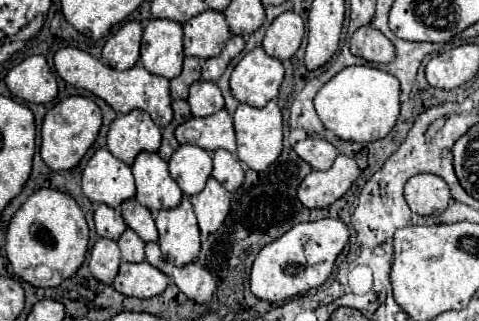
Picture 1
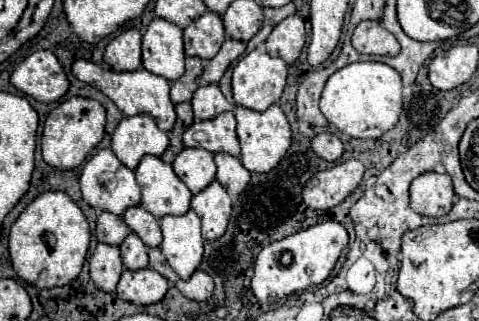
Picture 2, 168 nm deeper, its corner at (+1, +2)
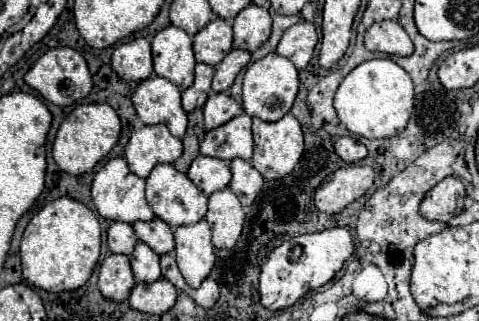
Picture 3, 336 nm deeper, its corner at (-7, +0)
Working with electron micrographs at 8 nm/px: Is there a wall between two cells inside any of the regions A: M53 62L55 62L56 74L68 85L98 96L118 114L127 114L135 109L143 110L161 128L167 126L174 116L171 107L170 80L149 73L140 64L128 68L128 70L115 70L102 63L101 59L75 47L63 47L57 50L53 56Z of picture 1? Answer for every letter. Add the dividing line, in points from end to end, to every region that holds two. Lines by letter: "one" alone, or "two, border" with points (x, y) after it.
A: one

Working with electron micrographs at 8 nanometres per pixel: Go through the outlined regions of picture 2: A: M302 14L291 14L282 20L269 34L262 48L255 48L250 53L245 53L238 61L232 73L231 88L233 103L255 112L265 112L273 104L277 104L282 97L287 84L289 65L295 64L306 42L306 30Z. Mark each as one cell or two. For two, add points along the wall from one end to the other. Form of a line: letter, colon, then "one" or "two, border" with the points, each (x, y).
A: two, border (264, 47), (270, 54), (281, 57), (289, 64)

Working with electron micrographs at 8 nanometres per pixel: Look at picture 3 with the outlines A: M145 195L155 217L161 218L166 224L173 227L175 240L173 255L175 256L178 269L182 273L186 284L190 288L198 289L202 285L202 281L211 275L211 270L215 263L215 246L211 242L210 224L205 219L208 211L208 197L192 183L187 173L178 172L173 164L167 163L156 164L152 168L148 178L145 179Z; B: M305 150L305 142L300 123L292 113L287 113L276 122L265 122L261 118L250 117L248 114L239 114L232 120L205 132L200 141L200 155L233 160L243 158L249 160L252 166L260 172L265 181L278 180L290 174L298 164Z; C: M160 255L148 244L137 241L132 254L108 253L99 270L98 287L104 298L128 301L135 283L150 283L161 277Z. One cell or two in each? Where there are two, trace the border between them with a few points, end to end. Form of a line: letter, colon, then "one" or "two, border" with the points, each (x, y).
A: two, border (204, 219), (188, 223), (173, 227)
B: two, border (252, 117), (250, 124), (252, 137), (251, 160)
C: two, border (129, 255), (130, 269), (135, 282)

